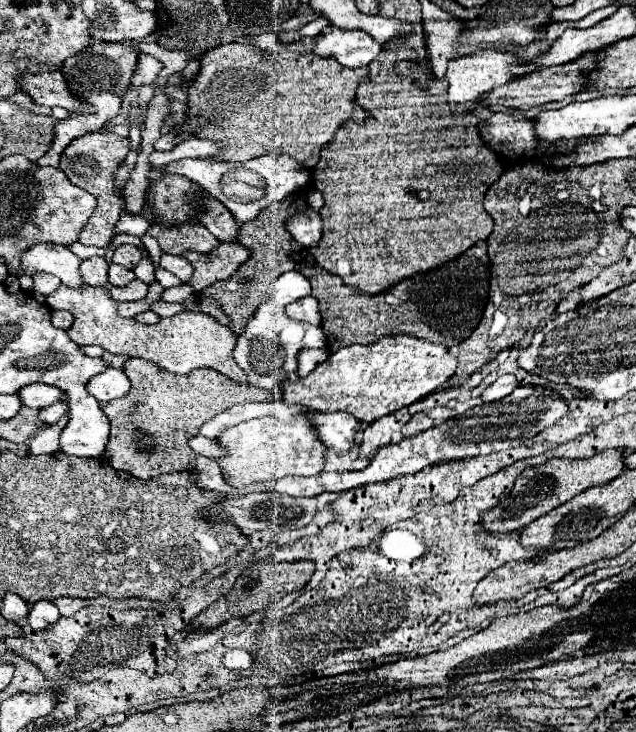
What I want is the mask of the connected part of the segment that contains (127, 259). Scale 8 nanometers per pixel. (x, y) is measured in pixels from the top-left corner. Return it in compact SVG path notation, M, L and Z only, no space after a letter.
M120 245L115 249L112 262L121 265L129 270L134 270L142 259L142 253L134 245Z

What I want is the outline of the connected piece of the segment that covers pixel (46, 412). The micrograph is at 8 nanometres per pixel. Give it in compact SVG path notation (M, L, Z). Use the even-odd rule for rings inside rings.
M58 401L58 403L50 405L50 407L44 407L44 409L40 411L40 419L50 425L50 423L58 421L66 411L68 411L68 405L66 405L64 401Z

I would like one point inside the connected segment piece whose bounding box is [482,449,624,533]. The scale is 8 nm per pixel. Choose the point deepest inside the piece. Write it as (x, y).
(539, 489)

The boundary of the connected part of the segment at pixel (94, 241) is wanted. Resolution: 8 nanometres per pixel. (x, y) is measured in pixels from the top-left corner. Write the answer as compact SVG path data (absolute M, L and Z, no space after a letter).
M92 193L98 201L92 217L82 227L78 241L94 247L108 247L112 237L116 235L114 227L120 219L120 211L124 207L124 197L120 193Z

